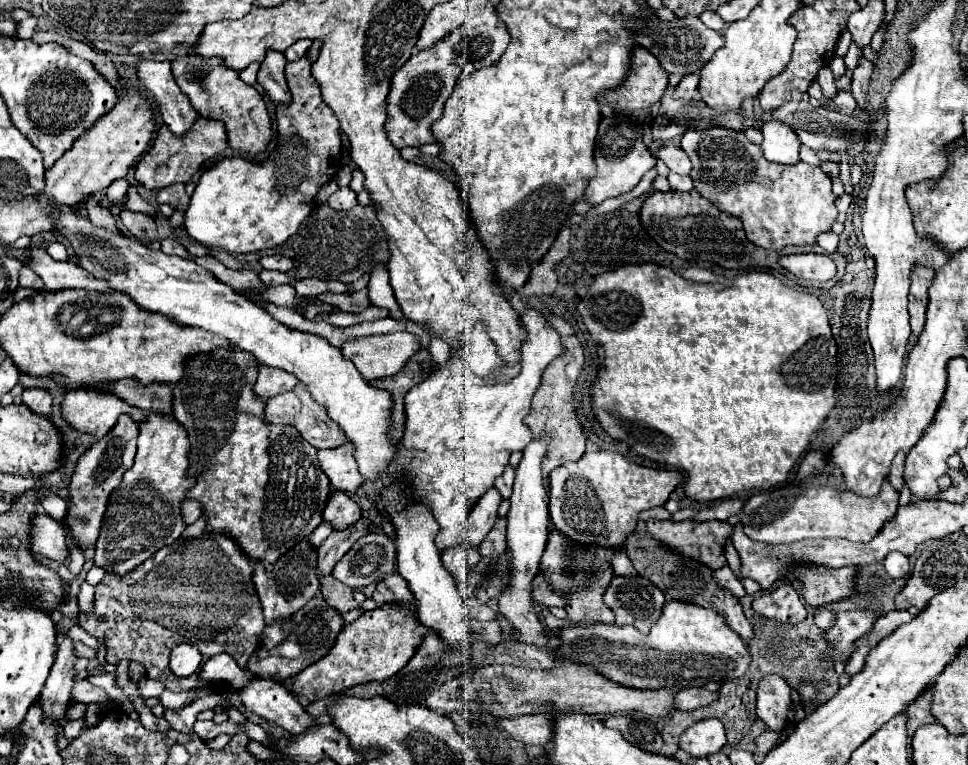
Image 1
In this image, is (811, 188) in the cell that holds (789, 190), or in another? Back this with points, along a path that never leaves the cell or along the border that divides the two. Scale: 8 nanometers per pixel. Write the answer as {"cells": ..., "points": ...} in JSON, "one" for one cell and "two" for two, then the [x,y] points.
{"cells":"one","points":[[807,188]]}

